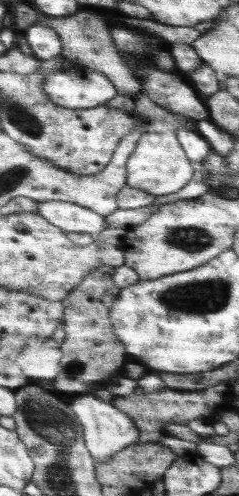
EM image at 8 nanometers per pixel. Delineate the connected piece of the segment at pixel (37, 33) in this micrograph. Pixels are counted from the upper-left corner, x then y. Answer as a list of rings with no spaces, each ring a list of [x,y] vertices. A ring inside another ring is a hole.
[[[35,23],[23,32],[33,56],[42,62],[62,55],[62,44],[57,32],[45,24]]]

